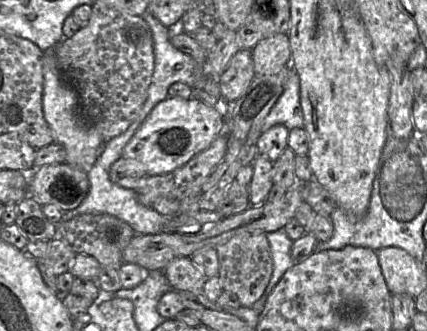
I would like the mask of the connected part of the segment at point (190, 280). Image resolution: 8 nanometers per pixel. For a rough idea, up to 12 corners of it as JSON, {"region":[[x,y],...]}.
{"region":[[190,257],[165,268],[171,289],[203,293],[206,276]]}

